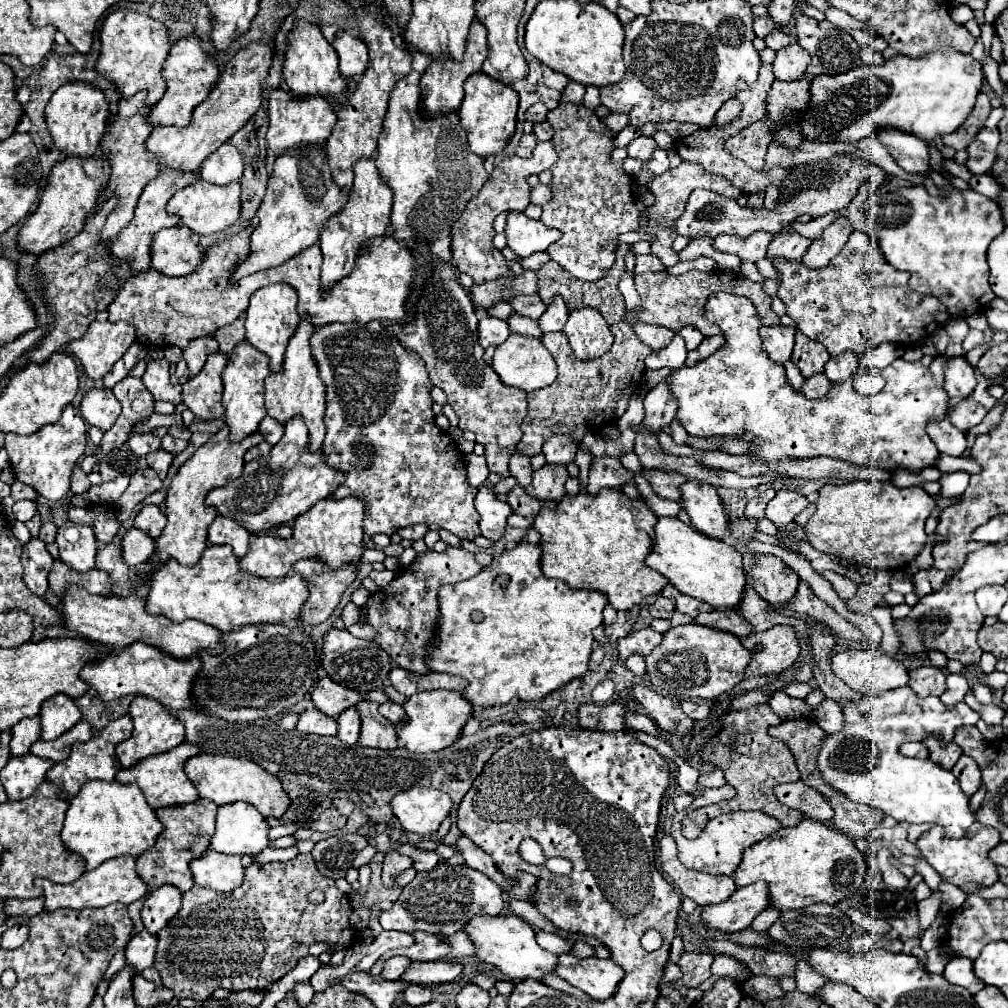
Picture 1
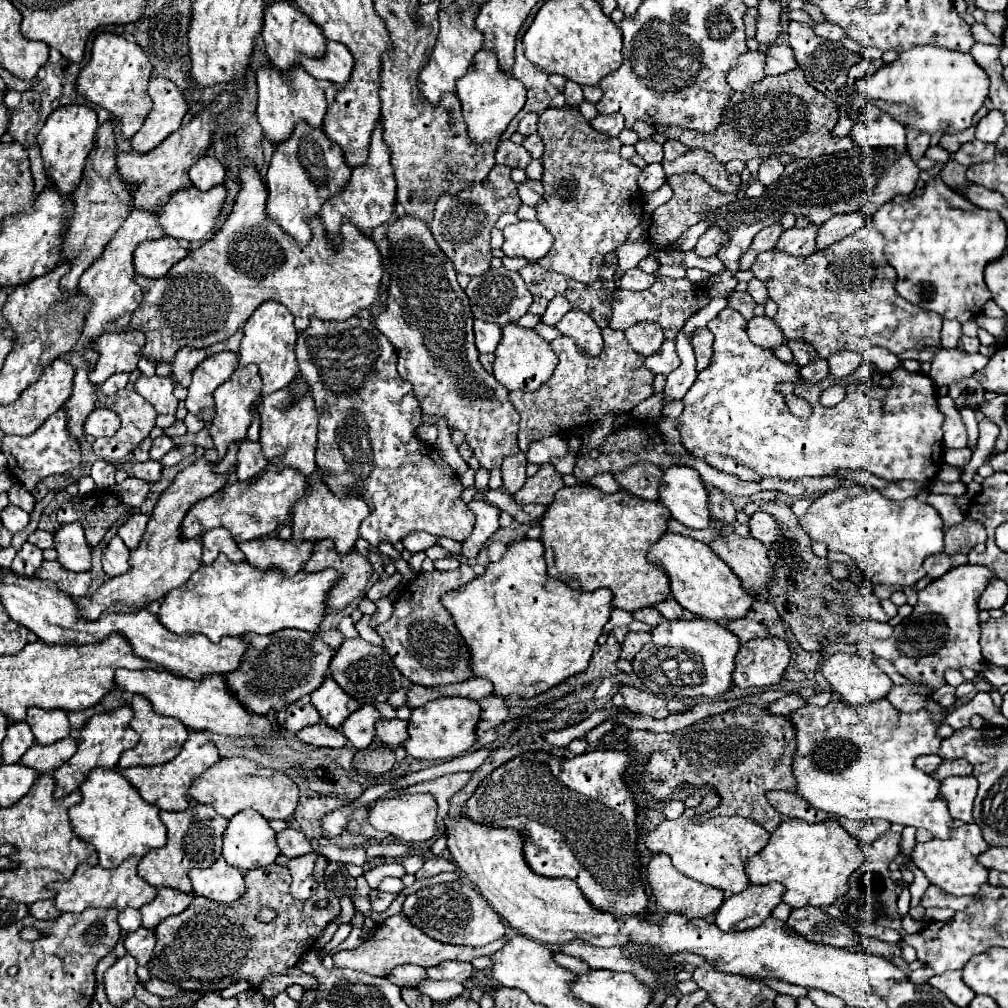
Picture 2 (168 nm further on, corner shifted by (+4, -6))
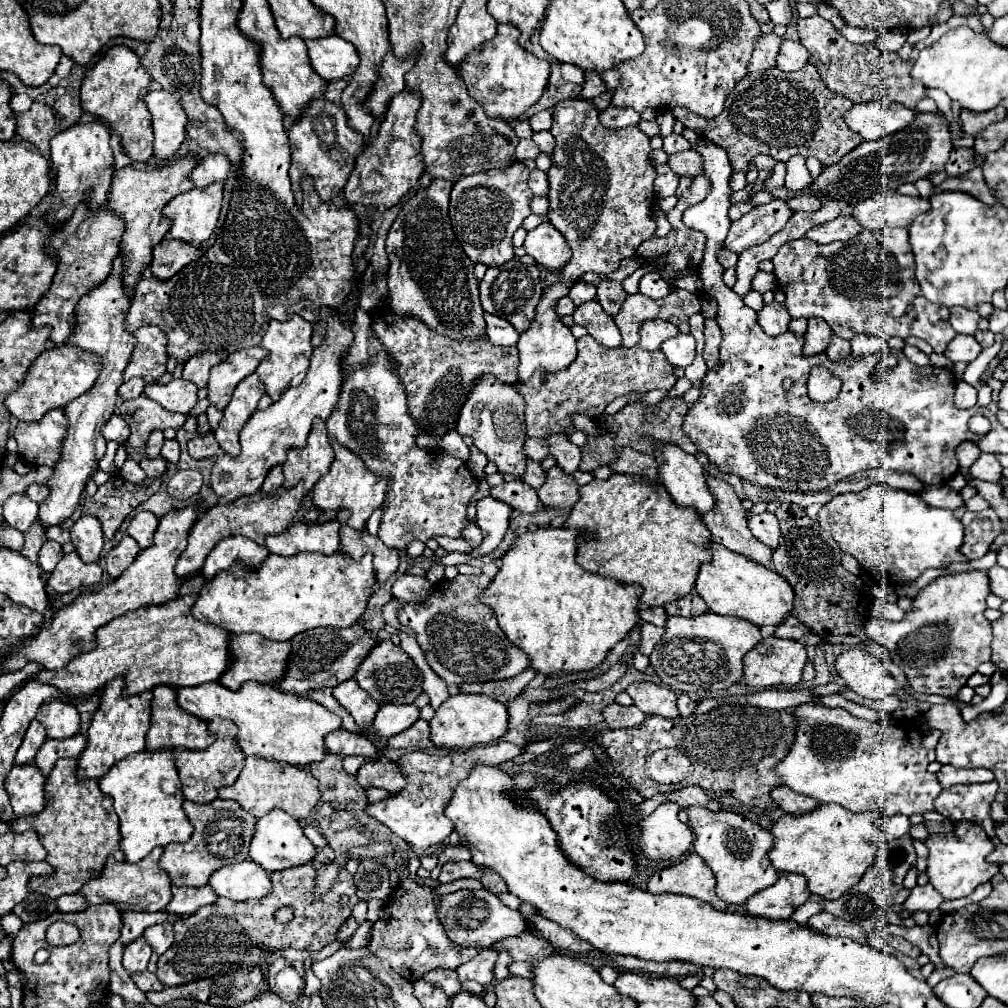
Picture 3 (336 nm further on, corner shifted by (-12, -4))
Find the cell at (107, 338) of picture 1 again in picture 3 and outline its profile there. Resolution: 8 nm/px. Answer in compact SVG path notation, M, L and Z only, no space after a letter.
M148 325L140 327L138 343L132 351L132 359L124 369L124 381L130 377L144 377L144 379L158 379L166 373L166 333L160 327Z

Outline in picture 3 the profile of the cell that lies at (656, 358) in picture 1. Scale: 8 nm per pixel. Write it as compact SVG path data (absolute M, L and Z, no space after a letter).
M676 335L672 339L668 339L660 351L666 355L668 363L674 367L688 367L694 359L694 349L696 349L696 341L692 335Z

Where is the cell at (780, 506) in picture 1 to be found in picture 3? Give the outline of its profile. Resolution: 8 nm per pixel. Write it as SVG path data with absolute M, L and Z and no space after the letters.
M764 511L760 515L750 515L748 527L750 527L752 535L756 539L760 539L762 543L766 543L766 545L770 545L774 549L778 547L780 527L778 527L778 519L770 511Z

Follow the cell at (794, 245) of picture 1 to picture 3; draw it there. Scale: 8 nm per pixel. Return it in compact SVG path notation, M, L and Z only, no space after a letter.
M840 215L838 219L832 219L830 223L822 223L820 227L814 227L804 237L814 239L814 243L826 245L832 241L852 239L856 233L860 233L860 225L850 215Z

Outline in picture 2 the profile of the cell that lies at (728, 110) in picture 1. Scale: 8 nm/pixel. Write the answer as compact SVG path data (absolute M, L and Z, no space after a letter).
M792 69L792 73L764 77L762 81L746 87L746 91L740 91L740 93L734 91L728 99L728 105L724 107L724 121L712 133L698 133L693 130L680 129L680 127L668 127L668 125L660 125L660 127L656 127L656 131L664 133L666 137L670 131L674 137L668 137L668 139L676 139L688 147L706 149L706 151L714 153L720 163L728 163L730 159L748 161L748 159L770 157L770 155L778 155L778 153L788 153L796 159L800 159L800 157L814 159L818 155L830 155L830 153L848 151L854 147L854 141L850 137L834 137L832 135L836 121L838 121L836 101L828 99L824 93L820 93L812 85L808 85L802 69Z

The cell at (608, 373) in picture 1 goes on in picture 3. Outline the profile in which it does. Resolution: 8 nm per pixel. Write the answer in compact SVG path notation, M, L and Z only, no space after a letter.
M584 335L578 339L578 357L570 367L552 375L534 375L526 383L516 383L516 389L526 401L526 435L550 437L556 433L566 433L566 429L574 425L574 415L594 419L610 401L618 397L628 393L646 393L652 389L670 391L674 383L674 367L668 365L662 351L644 351L640 345L606 349L590 335Z

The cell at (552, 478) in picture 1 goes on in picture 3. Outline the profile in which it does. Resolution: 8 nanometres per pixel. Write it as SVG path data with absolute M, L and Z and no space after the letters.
M554 465L546 473L546 483L538 489L538 497L546 507L570 509L578 501L578 483L562 467Z

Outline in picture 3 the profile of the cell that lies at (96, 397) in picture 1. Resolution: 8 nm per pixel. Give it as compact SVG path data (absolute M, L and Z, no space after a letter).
M112 415L104 427L102 427L102 435L106 437L106 441L118 441L118 443L124 443L130 435L130 429L128 429L128 423L120 417L120 415Z

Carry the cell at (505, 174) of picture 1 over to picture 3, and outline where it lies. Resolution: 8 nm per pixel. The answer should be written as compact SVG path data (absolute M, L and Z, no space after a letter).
M516 161L508 169L492 169L464 177L452 187L450 223L462 249L474 263L496 267L514 257L512 235L522 225L522 219L532 213L530 199L534 195L528 191L528 175L530 169Z

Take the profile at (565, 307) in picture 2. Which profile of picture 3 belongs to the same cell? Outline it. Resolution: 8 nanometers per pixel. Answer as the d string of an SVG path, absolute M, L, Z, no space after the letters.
M582 281L576 283L576 285L570 289L570 293L568 293L568 297L574 301L576 307L580 307L580 305L586 303L586 301L592 301L594 295L596 295L596 287L592 287L592 285L588 285L588 283L582 283Z

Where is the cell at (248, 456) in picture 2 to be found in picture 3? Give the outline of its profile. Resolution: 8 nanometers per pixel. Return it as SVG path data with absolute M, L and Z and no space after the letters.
M272 467L272 471L268 471L264 483L262 483L262 491L264 493L274 493L276 489L280 489L284 483L284 475L282 475L282 467Z

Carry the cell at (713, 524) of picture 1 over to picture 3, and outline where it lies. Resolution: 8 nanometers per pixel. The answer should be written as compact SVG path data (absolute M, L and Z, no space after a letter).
M666 445L654 453L660 463L660 479L676 505L692 507L704 515L712 511L714 495L706 483L706 471L696 457L684 453L676 445Z

